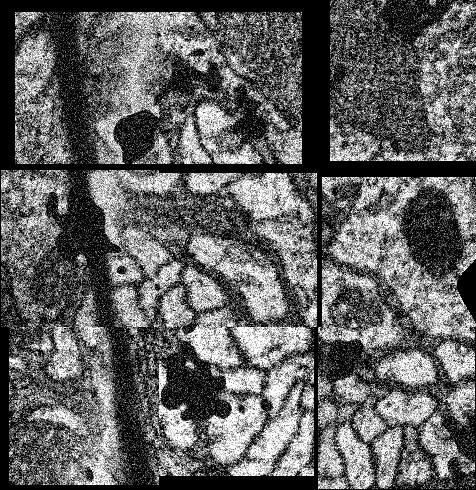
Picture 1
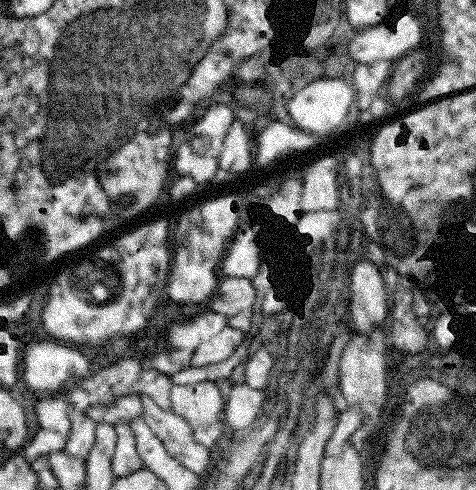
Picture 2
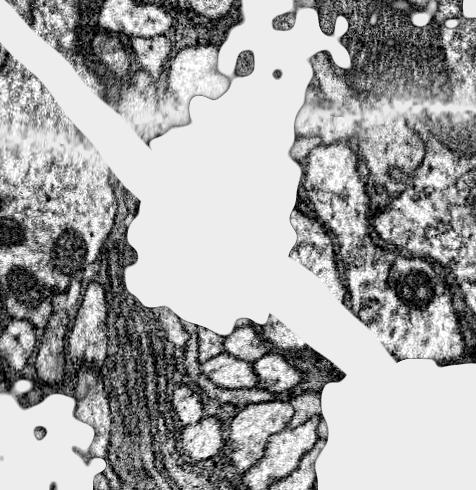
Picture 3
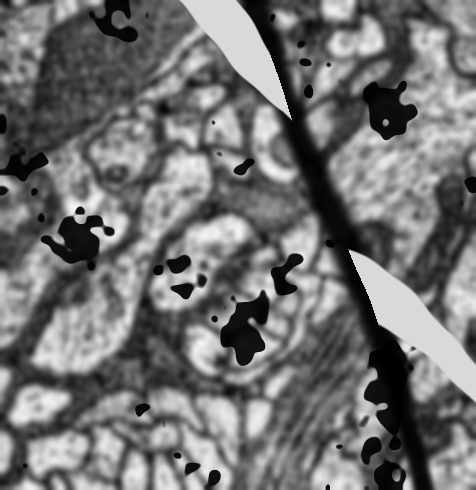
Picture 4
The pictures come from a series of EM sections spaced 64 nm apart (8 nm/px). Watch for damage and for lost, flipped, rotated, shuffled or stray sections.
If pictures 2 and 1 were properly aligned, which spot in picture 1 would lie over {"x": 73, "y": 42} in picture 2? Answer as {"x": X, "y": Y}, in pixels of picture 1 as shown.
{"x": 379, "y": 28}

